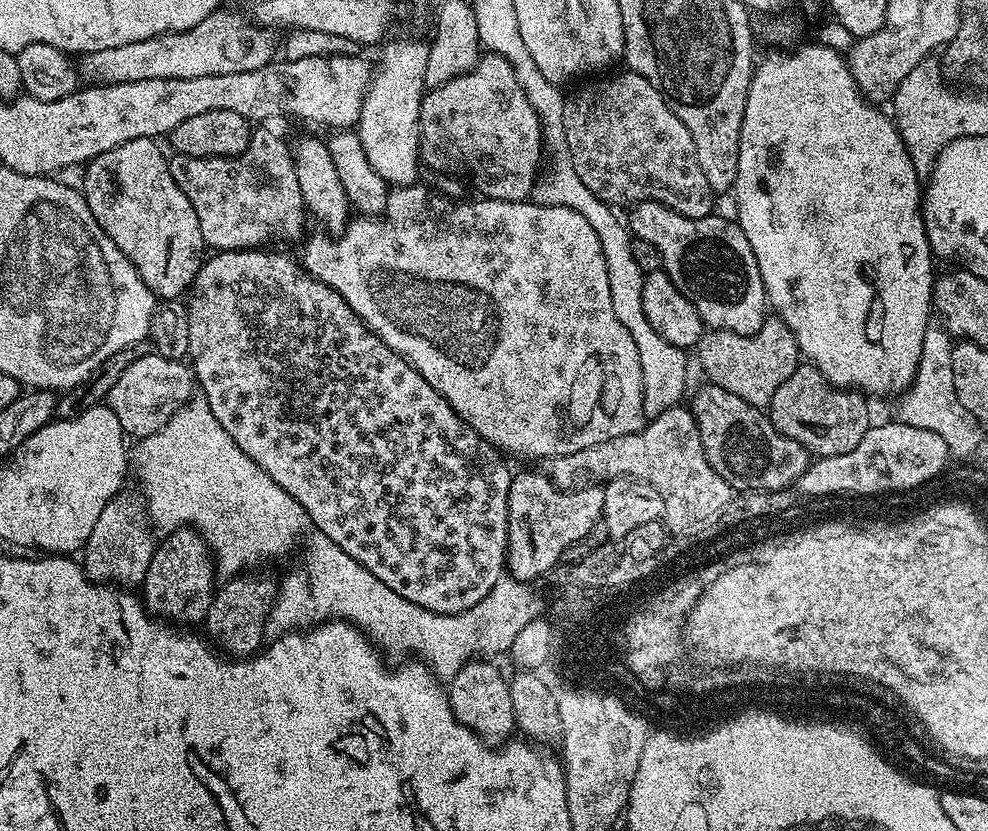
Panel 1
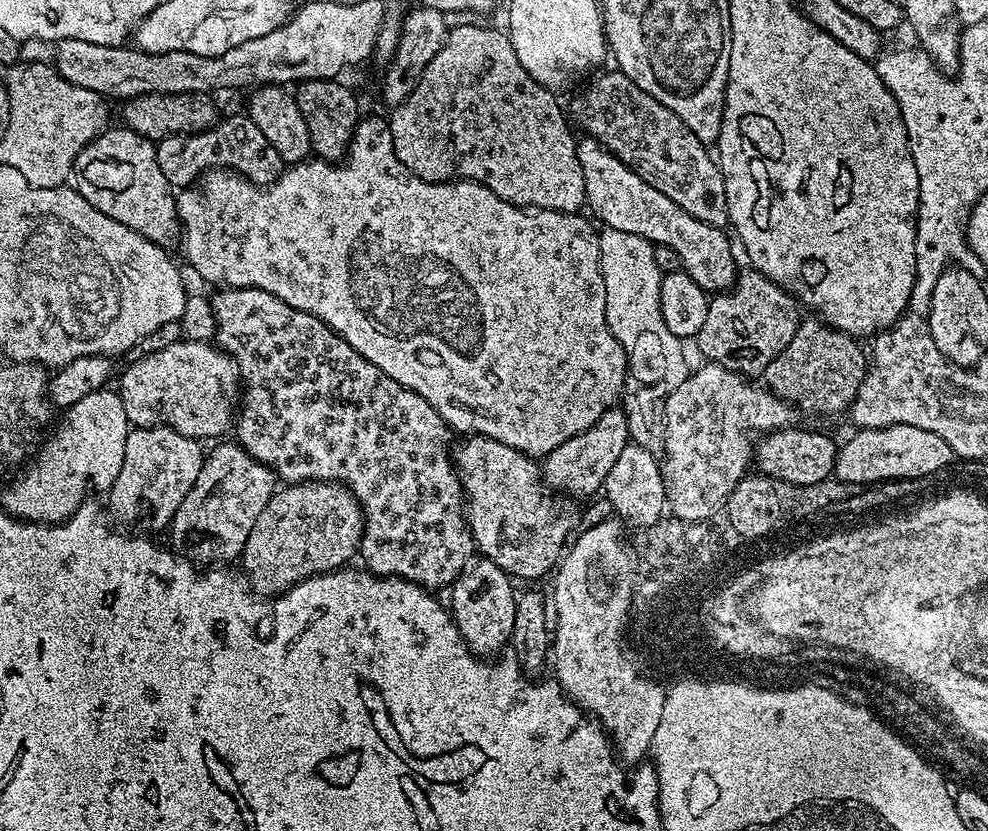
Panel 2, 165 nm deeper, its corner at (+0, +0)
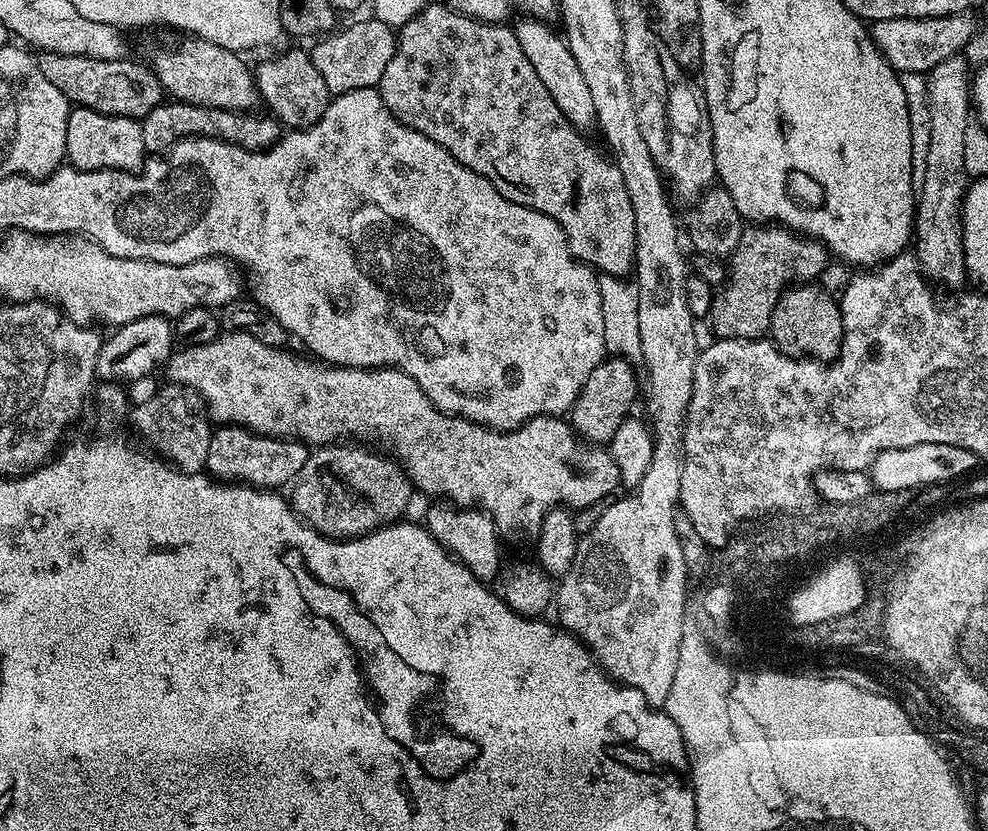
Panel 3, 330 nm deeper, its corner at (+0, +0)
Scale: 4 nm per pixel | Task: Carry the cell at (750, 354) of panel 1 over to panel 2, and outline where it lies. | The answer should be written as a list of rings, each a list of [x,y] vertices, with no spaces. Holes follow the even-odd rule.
[[[747,271],[737,275],[735,284],[727,292],[709,299],[706,323],[702,330],[698,330],[694,344],[700,347],[705,361],[742,376],[756,378],[764,373],[775,356],[790,346],[790,338],[794,338],[802,323],[802,308],[797,297],[767,280],[761,272]]]

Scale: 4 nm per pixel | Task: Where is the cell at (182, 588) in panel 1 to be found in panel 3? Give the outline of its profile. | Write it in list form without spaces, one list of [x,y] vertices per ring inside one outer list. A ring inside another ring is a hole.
[[[226,424],[217,427],[212,433],[205,469],[220,482],[239,482],[254,488],[280,490],[283,489],[283,484],[288,486],[295,481],[302,466],[306,466],[309,451],[309,445],[303,440],[280,440],[276,436],[260,436],[249,428]]]

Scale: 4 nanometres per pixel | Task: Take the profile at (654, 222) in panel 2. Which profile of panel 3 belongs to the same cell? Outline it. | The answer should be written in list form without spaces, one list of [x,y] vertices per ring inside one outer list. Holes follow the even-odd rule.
[[[520,18],[514,24],[514,31],[518,38],[518,46],[522,46],[522,54],[534,66],[534,74],[538,74],[542,86],[550,90],[550,98],[558,105],[558,110],[566,114],[566,118],[577,130],[588,130],[596,124],[596,111],[586,78],[582,70],[578,70],[578,62],[574,62],[574,54],[570,54],[568,41],[559,31],[554,32],[552,26],[545,21],[535,18]]]

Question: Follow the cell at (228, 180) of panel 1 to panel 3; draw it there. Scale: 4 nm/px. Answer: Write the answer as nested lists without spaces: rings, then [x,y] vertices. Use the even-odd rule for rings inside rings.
[[[162,102],[154,106],[154,110],[150,110],[150,114],[146,114],[140,120],[144,151],[148,154],[160,154],[165,151],[166,146],[175,144],[177,140],[186,140],[189,136],[205,136],[237,144],[248,152],[265,152],[268,148],[274,147],[276,141],[280,139],[282,125],[271,114],[256,115],[255,111],[235,112],[225,108],[207,108],[197,104]]]

